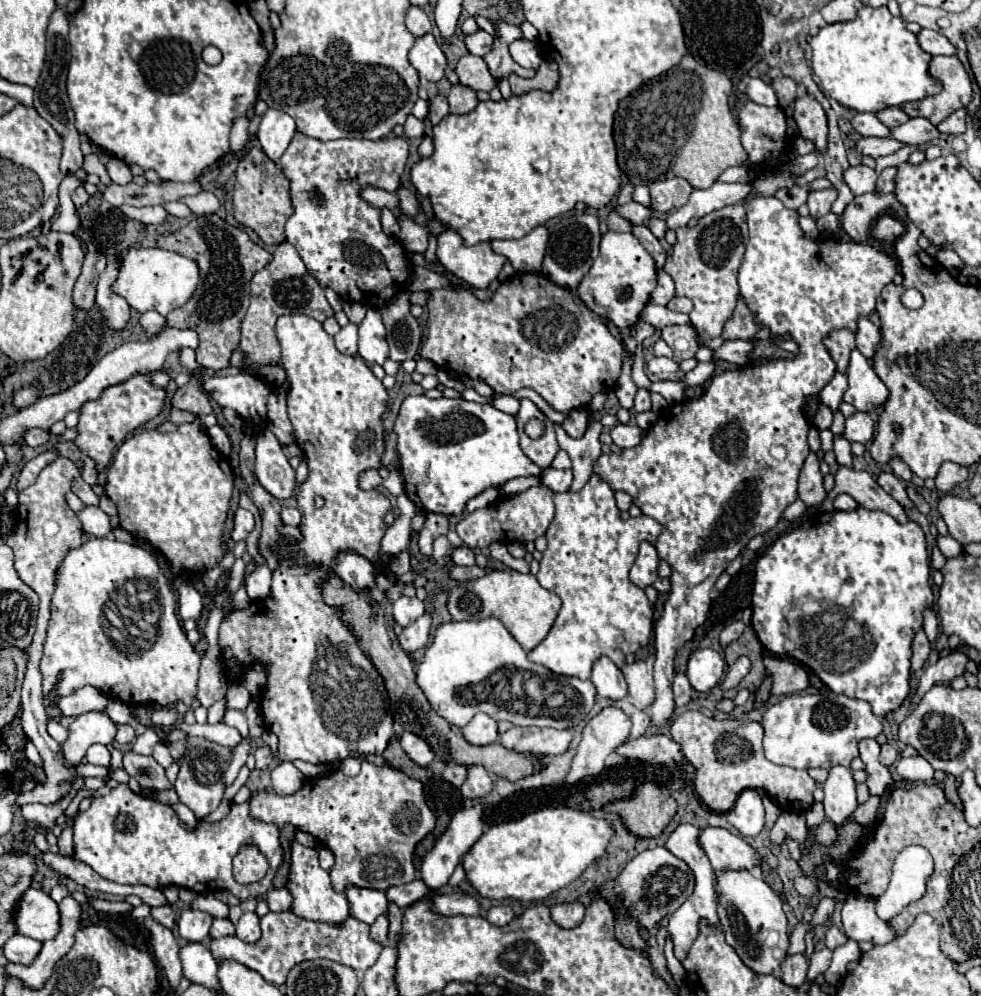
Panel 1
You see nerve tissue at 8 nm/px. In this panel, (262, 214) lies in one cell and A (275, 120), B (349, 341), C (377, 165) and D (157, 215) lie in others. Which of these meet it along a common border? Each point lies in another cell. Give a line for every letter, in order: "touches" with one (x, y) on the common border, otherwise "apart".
A: touches (264, 152)
B: apart
C: touches (289, 196)
D: apart

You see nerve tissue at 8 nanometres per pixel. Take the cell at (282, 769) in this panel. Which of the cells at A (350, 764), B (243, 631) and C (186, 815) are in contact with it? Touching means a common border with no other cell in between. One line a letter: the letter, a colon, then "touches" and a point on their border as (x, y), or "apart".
A: apart
B: touches (285, 761)
C: apart

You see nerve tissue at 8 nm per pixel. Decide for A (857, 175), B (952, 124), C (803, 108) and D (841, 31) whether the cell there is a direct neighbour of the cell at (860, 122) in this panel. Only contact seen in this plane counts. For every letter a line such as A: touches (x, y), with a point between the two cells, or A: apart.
A: apart
B: apart
C: apart
D: touches (865, 112)

